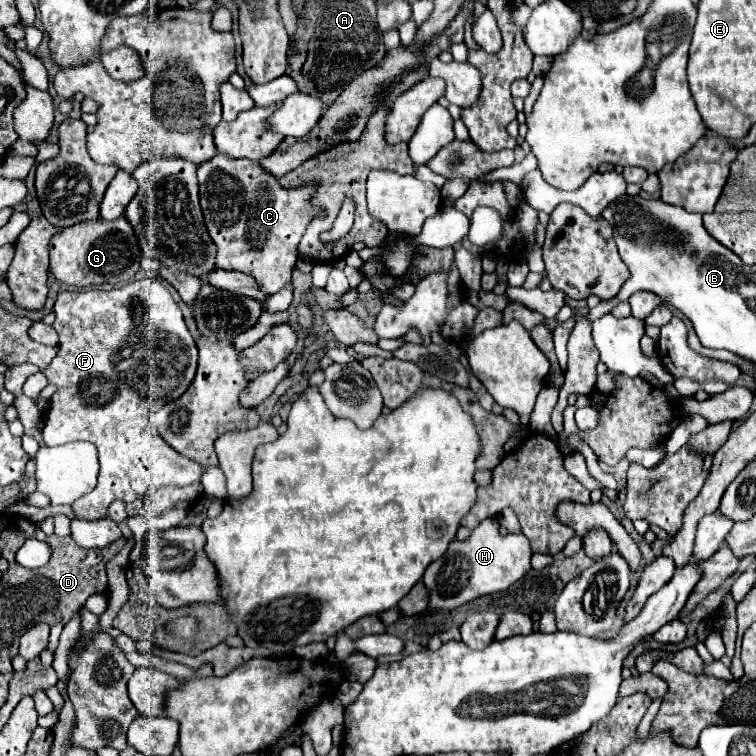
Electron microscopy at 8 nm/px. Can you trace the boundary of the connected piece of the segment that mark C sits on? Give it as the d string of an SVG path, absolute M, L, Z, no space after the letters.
M216 154L208 162L198 166L198 182L200 182L200 206L204 214L204 224L208 234L216 246L216 268L236 270L252 276L264 294L276 294L284 286L290 286L292 268L298 260L296 246L308 226L308 220L314 216L308 188L286 190L278 184L278 180L268 174L258 162L234 160L224 154Z

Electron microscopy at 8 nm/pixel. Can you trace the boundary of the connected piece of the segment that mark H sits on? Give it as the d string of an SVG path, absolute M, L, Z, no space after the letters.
M496 518L484 520L468 540L450 542L444 556L426 568L422 582L430 594L428 610L456 610L470 600L506 590L530 570L530 556L532 550L522 532L500 536Z

